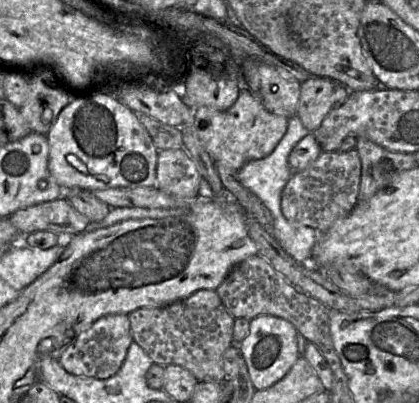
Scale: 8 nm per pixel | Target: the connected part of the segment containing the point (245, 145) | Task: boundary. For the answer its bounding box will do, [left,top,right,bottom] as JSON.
[193,82,289,170]

